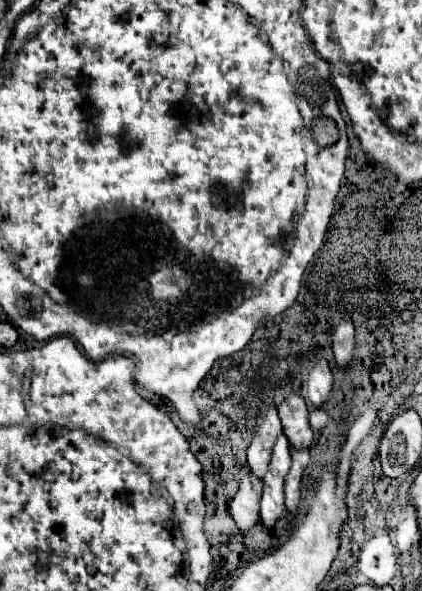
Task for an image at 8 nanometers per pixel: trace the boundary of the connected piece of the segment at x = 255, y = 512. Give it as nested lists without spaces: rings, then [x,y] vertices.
[[[251,474],[241,476],[241,486],[229,504],[229,512],[243,534],[249,534],[249,530],[259,522],[261,490],[263,490],[263,484],[259,478]]]

